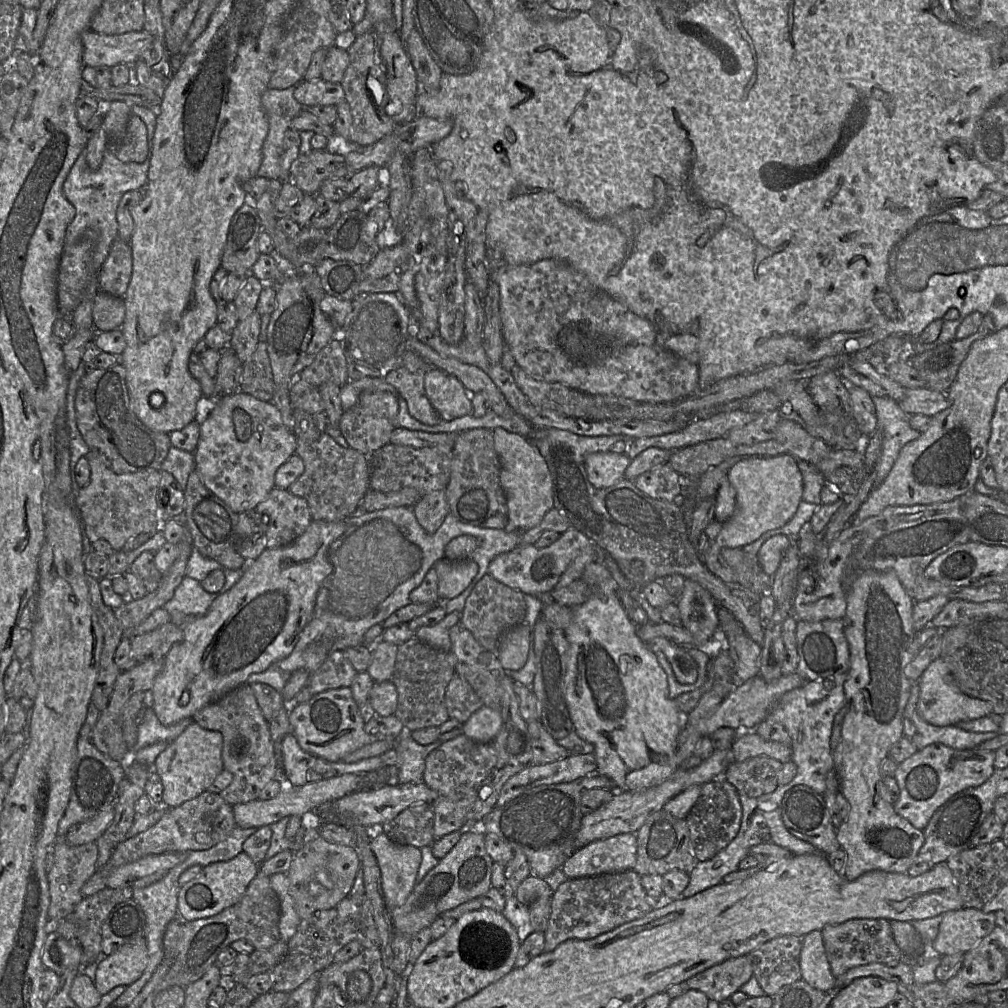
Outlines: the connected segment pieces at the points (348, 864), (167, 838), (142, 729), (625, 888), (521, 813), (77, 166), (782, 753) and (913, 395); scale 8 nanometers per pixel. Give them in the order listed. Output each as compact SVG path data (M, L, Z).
M315 837L303 844L294 852L286 872L290 882L290 894L300 919L308 918L316 911L333 908L349 896L360 866L360 858L354 847L330 843L321 837Z
M204 791L179 806L167 809L160 820L146 831L133 837L125 838L120 842L112 851L107 864L98 868L83 885L81 889L82 896L92 896L107 887L106 882L109 873L119 866L148 855L207 850L223 841L235 826L232 806L227 804L218 793Z
M144 692L144 717L137 725L137 741L131 752L156 742L173 742L192 722L192 718L183 719L172 725L163 725L150 706L149 692Z
M634 870L568 879L557 888L551 897L551 914L545 931L544 952L555 950L567 940L595 938L625 923L642 918L653 909L654 907L648 902L648 896L641 883L641 876Z
M598 773L568 783L541 785L493 809L482 822L482 830L488 837L507 843L514 852L523 853L529 862L531 874L543 879L562 868L574 853L574 839L584 816L581 795L583 790L593 788L618 791L611 779Z
M138 105L130 107L132 115L138 116L147 128L148 156L146 160L143 163L124 163L106 149L99 168L97 170L91 170L88 167L86 153L83 150L74 162L63 184L64 195L75 208L75 216L66 229L65 244L72 245L76 243L87 229L94 229L98 233L98 241L91 259L93 275L95 273L99 275L99 270L109 254L112 242L118 237L116 211L121 197L127 191L134 191L144 187L147 182L157 112L154 109Z
M755 730L737 733L732 746L733 762L742 762L757 756L767 756L782 764L792 760L792 747L762 738Z
M925 387L906 388L904 398L898 404L908 415L932 417L947 409L950 402L946 393Z

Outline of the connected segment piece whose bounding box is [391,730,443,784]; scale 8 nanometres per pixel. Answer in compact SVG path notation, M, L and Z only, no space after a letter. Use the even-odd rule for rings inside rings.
M404 730L395 740L395 750L398 755L397 783L420 783L422 782L426 758L443 742L438 740L428 745L420 745L410 734Z

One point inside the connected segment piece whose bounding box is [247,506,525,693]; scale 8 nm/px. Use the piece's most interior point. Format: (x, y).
(383, 555)

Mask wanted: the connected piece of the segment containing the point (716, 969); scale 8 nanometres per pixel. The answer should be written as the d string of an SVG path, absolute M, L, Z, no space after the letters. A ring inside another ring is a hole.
M747 955L728 959L720 964L714 965L695 976L686 980L689 988L698 990L707 995L710 1000L718 1003L729 999L735 992L739 991L753 976L753 968Z

